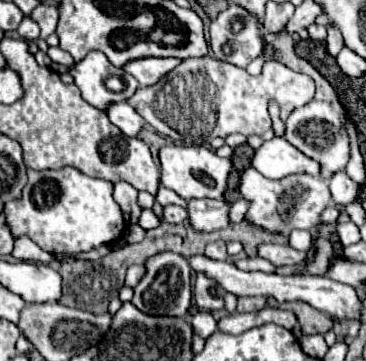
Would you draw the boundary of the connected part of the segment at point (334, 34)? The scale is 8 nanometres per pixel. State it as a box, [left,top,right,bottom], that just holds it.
[326,26,344,56]

